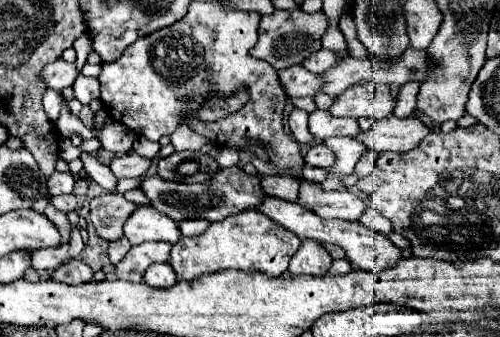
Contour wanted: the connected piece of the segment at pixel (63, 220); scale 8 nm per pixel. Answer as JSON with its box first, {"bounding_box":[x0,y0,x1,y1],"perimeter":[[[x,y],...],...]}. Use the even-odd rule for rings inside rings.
{"bounding_box":[44,196,72,244],"perimeter":[[[50,196],[46,198],[46,202],[48,202],[48,206],[46,206],[46,210],[44,210],[46,218],[60,230],[60,236],[64,238],[64,244],[68,244],[68,240],[70,240],[70,228],[72,228],[72,224],[68,222],[68,216],[66,216],[64,212],[56,210],[56,208],[50,204]]]}

